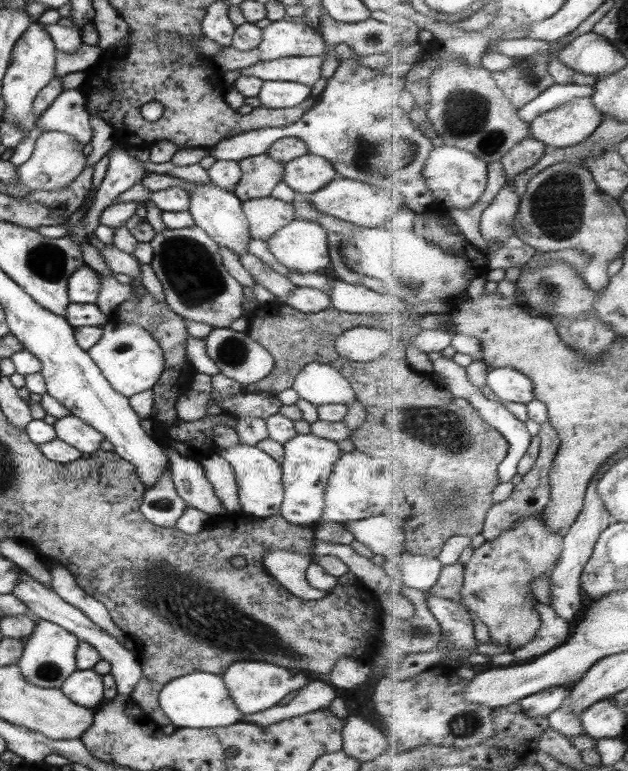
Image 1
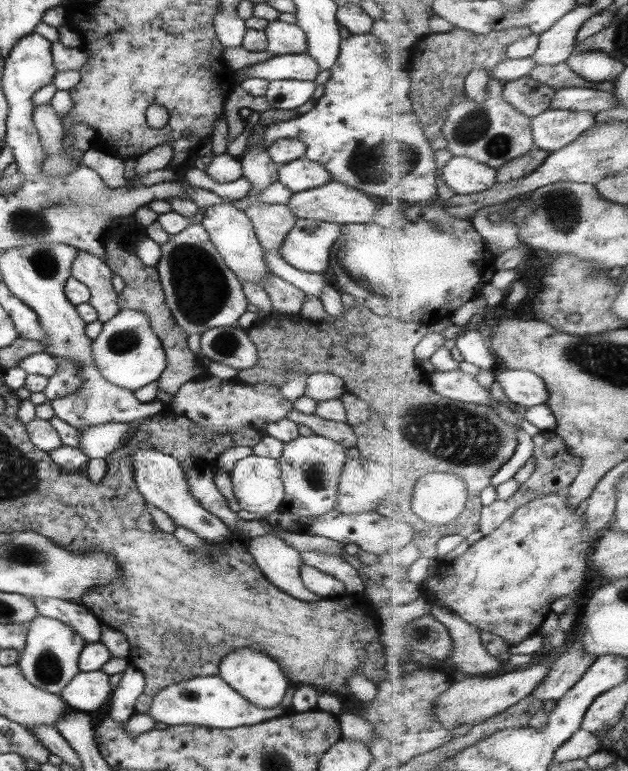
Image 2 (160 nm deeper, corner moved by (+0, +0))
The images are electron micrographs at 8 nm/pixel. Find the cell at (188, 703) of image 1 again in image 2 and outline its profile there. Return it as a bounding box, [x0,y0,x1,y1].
[144,676,283,729]

